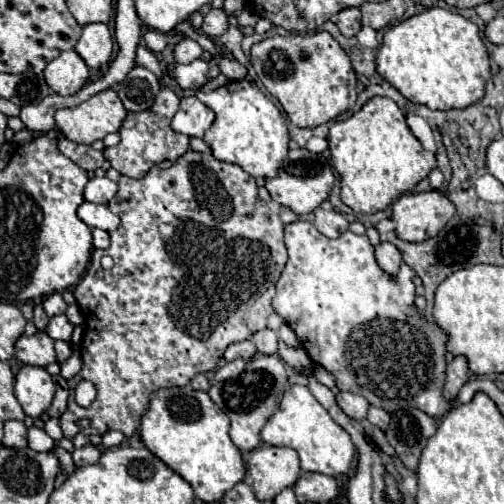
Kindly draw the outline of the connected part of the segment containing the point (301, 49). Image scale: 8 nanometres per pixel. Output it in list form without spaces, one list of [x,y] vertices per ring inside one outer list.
[[[325,30],[265,38],[253,44],[251,64],[269,94],[283,106],[291,124],[299,128],[321,126],[355,104],[357,76],[351,60],[339,42]]]

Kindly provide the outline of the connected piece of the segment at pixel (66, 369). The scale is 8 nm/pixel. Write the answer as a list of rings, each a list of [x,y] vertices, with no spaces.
[[[73,350],[69,360],[65,360],[65,364],[59,364],[59,366],[61,366],[61,376],[65,380],[73,378],[81,370],[81,354],[79,354],[79,350]]]

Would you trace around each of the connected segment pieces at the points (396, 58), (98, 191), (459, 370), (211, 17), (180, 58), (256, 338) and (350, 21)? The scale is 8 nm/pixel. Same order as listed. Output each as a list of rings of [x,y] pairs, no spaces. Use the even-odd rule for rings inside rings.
[[[439,6],[427,8],[421,14],[415,14],[385,32],[383,44],[377,50],[377,72],[407,100],[429,106],[431,110],[453,110],[475,104],[485,96],[485,84],[491,78],[489,54],[479,36],[479,28],[461,14],[449,12]]]
[[[95,176],[85,186],[85,200],[93,204],[109,204],[109,200],[117,194],[117,184],[107,176]]]
[[[455,356],[453,362],[447,366],[447,380],[445,380],[445,390],[443,396],[447,400],[455,398],[457,392],[461,390],[461,386],[469,380],[469,368],[467,368],[467,360],[465,356]]]
[[[213,8],[205,20],[203,20],[203,32],[209,36],[209,38],[219,38],[221,34],[225,34],[229,28],[229,22],[227,22],[227,14],[223,10],[217,10]]]
[[[183,38],[181,42],[177,42],[175,52],[173,52],[175,62],[181,62],[181,64],[189,64],[201,58],[201,54],[203,54],[203,48],[193,38]]]
[[[269,328],[259,330],[259,332],[255,332],[255,334],[251,336],[251,340],[255,342],[257,350],[263,352],[263,354],[275,354],[275,352],[277,352],[277,342],[279,342],[279,338],[277,338],[277,332],[275,332],[275,330],[269,330]]]
[[[345,8],[335,16],[335,24],[339,26],[343,36],[355,36],[361,30],[361,12],[359,8]]]

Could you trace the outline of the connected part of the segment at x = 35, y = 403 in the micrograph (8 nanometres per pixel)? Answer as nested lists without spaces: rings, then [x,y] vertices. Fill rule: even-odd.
[[[23,364],[15,376],[15,398],[27,416],[41,416],[55,394],[55,384],[49,372],[41,366]]]

